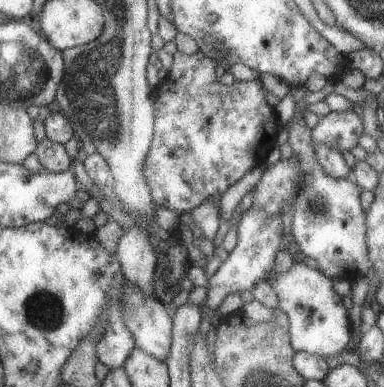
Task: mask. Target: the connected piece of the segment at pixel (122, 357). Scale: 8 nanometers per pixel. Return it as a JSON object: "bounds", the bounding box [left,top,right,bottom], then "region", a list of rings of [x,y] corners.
{"bounds":[96,300,136,370],"region":[[[115,300],[108,304],[108,312],[108,326],[96,340],[96,359],[105,365],[107,370],[114,370],[123,366],[136,344],[132,334],[124,326],[122,310]]]}

